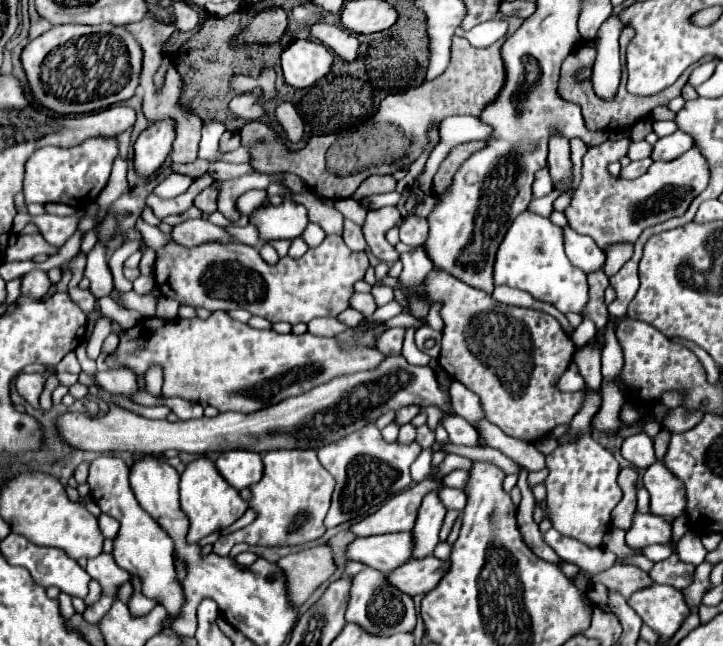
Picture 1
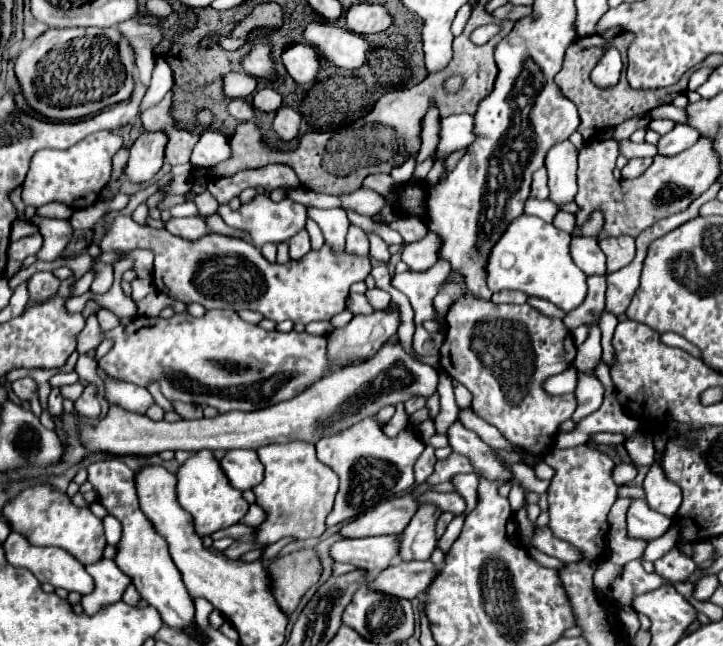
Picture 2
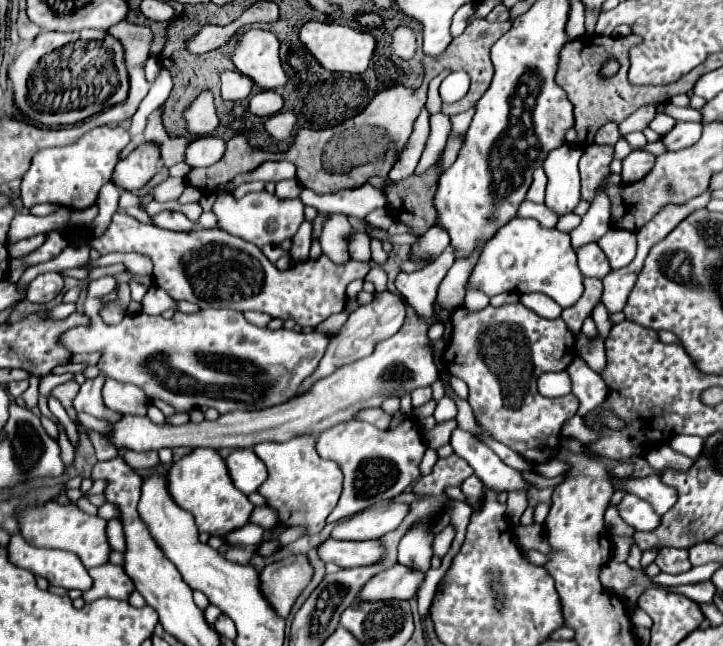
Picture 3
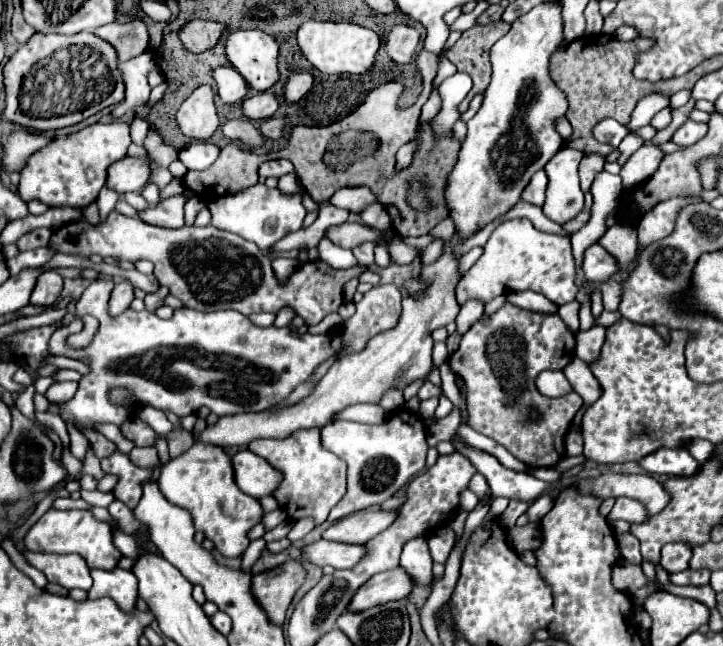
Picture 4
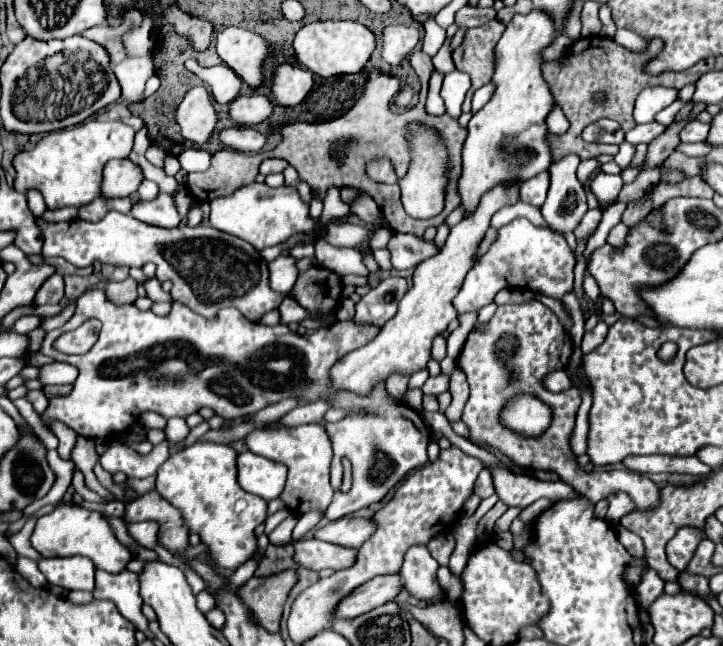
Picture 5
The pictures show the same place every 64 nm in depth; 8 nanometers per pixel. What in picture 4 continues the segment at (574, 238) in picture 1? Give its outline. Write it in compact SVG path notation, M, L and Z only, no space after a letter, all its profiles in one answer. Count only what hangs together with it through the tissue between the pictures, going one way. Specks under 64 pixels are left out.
M592 244L584 252L586 280L596 282L596 284L604 284L604 280L610 280L612 274L616 274L618 270L620 270L618 260L608 250L604 250L600 244Z

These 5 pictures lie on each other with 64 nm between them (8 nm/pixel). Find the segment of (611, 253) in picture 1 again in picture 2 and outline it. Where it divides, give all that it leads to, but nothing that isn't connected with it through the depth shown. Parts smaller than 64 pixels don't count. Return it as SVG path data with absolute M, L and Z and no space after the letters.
M610 236L610 238L602 238L598 244L608 258L608 274L624 268L636 252L632 236L618 236L618 238Z

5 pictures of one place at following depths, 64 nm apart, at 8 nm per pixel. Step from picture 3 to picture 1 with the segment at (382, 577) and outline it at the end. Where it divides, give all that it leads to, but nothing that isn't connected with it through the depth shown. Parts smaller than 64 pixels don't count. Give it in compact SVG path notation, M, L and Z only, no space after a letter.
M426 556L422 560L408 560L408 564L402 564L400 568L392 570L386 576L386 580L390 586L398 588L400 592L416 596L430 592L446 574L446 570L448 562L436 560L434 556Z

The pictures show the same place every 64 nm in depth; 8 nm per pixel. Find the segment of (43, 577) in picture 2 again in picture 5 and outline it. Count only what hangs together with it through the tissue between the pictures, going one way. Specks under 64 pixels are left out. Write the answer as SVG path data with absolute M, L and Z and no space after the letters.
M84 556L72 558L44 558L38 562L40 572L50 584L62 586L66 590L94 590L96 566Z

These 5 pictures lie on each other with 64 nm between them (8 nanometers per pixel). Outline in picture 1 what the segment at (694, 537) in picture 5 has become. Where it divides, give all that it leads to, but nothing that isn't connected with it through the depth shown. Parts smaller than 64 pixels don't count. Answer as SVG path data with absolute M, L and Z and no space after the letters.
M672 554L670 558L656 562L654 568L650 570L650 576L656 584L668 584L674 586L676 590L682 590L692 582L694 566L682 562L676 554Z

